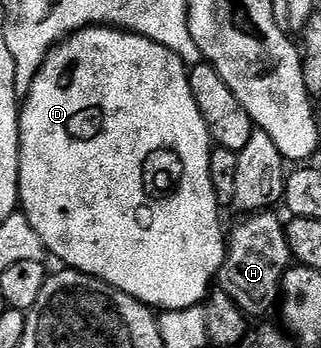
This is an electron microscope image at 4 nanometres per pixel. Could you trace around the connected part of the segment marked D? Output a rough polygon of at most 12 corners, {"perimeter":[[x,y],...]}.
{"perimeter":[[74,31],[19,113],[48,252],[160,312],[227,260],[173,49]]}

